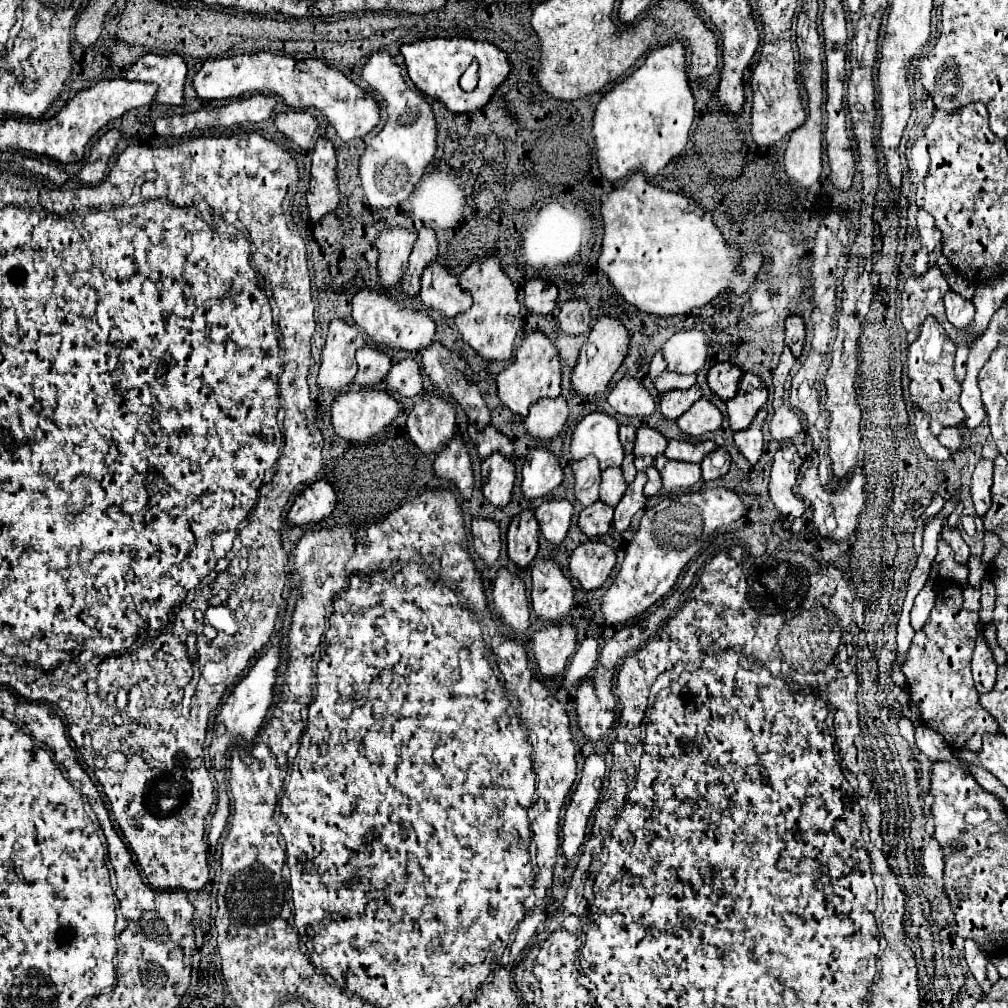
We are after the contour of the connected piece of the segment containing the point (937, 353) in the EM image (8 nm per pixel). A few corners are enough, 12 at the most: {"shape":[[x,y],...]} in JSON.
{"shape":[[935,317],[907,347],[911,401],[931,433],[957,425],[955,345]]}

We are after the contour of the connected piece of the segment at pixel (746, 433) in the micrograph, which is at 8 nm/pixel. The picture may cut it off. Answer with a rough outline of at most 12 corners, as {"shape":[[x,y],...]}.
{"shape":[[759,409],[747,429],[733,435],[749,463],[763,453],[761,425],[767,411]]}

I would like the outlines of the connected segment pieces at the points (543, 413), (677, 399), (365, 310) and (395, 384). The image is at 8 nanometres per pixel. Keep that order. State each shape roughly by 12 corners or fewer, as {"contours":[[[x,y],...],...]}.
{"contours":[[[561,397],[537,401],[523,421],[525,433],[551,441],[569,415]],[[699,385],[667,391],[659,409],[665,419],[679,419],[701,397]],[[381,291],[355,293],[353,321],[373,343],[425,349],[435,323]],[[415,359],[397,361],[387,373],[389,391],[415,397],[423,389]]]}

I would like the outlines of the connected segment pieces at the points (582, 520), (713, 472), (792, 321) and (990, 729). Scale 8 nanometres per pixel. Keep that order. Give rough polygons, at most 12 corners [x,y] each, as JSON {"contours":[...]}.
{"contours":[[[601,501],[579,513],[579,529],[591,539],[611,529],[613,509]],[[709,457],[701,463],[703,481],[717,479],[727,473],[729,459],[723,467],[713,467]],[[787,317],[785,343],[795,357],[803,351],[805,327],[801,317]],[[943,581],[903,663],[921,721],[979,753],[997,719],[971,677],[977,613]]]}

